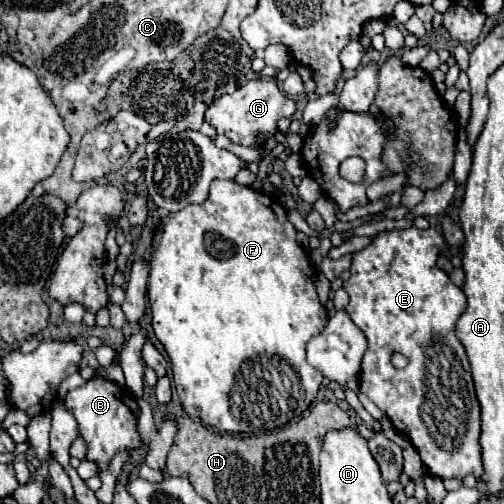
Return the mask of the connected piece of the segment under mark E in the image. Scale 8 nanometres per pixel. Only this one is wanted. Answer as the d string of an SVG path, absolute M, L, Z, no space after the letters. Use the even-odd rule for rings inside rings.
M408 227L408 229L400 229L400 231L386 231L386 233L380 233L374 237L374 241L364 247L362 251L354 253L354 263L350 267L350 279L344 281L344 289L348 291L350 295L350 303L346 307L346 313L350 315L350 319L364 331L364 335L368 337L368 351L364 355L364 361L362 361L362 371L360 371L360 391L380 409L384 411L394 429L400 433L400 435L406 435L410 439L410 443L416 447L428 475L432 477L440 477L440 479L464 479L466 475L474 475L478 481L484 481L484 467L482 467L482 455L480 455L480 443L478 443L478 437L480 437L480 403L476 399L476 393L474 393L474 383L472 383L472 375L470 375L470 363L468 363L468 357L464 353L464 347L462 343L456 339L454 335L454 325L458 321L458 317L464 313L466 309L466 295L460 287L456 287L450 277L438 269L436 265L436 259L438 259L438 253L440 253L440 247L444 245L444 237L442 233L438 233L436 229L416 229L416 227ZM392 351L398 351L402 353L404 357L408 357L408 365L404 369L396 369L390 361L390 355Z

